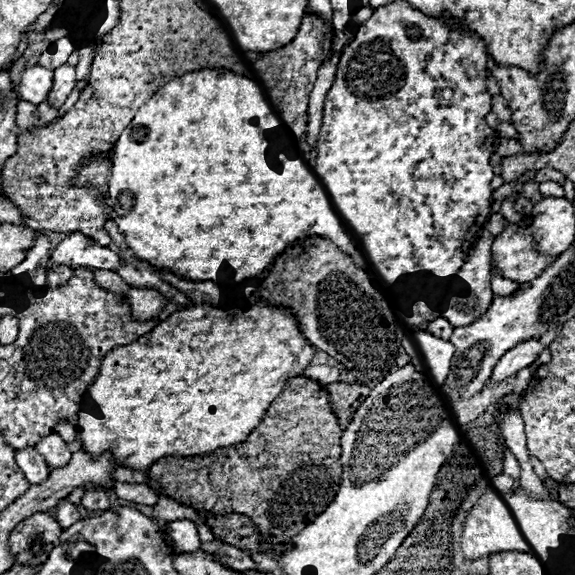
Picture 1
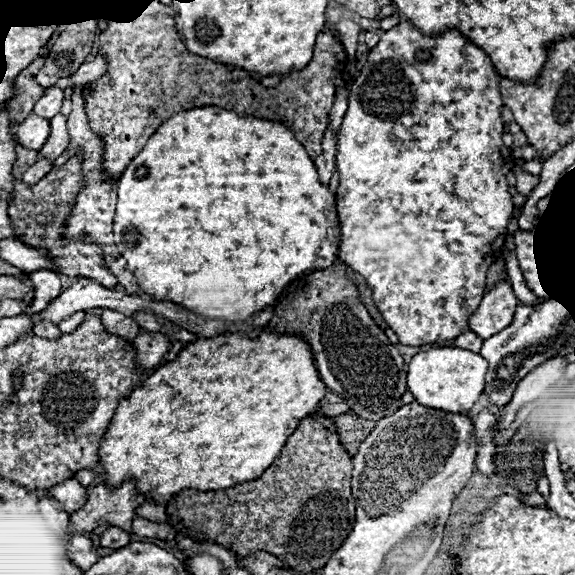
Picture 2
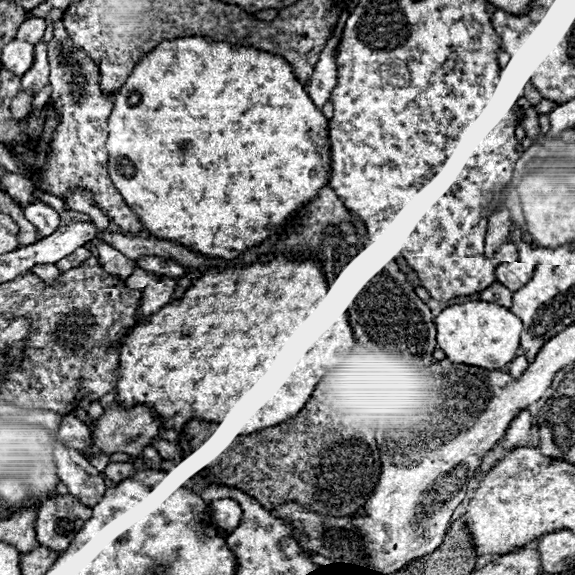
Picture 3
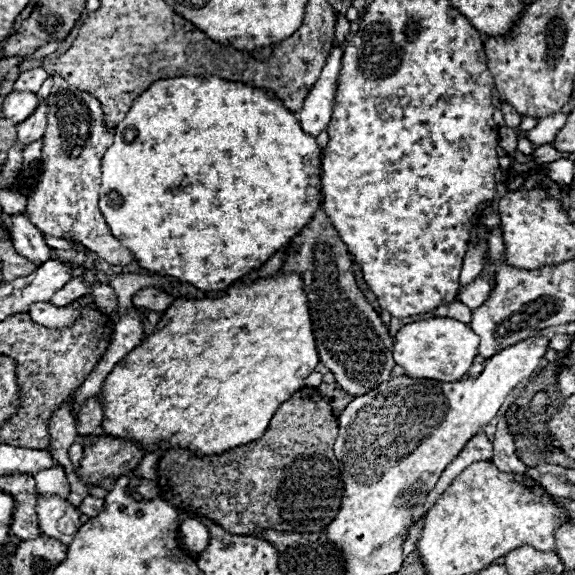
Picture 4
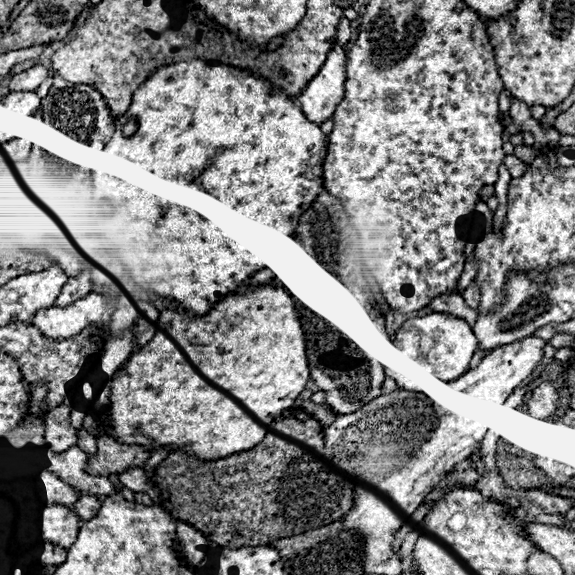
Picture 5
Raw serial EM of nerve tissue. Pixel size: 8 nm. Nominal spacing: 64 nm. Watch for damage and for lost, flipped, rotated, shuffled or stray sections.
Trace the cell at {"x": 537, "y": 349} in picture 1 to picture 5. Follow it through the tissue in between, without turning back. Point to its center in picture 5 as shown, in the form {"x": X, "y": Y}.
{"x": 379, "y": 463}

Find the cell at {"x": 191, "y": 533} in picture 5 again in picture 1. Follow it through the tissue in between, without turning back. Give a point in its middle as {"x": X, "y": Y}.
{"x": 182, "y": 535}

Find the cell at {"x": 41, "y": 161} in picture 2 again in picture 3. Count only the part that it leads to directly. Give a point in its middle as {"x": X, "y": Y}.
{"x": 22, "y": 106}

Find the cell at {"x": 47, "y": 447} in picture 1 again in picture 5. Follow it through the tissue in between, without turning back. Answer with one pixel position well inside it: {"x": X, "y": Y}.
{"x": 52, "y": 491}

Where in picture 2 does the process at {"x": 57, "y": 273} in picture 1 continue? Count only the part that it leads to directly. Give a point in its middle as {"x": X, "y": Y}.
{"x": 70, "y": 324}

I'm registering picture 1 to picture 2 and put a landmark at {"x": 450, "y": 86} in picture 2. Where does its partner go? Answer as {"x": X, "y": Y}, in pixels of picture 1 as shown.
{"x": 440, "y": 63}

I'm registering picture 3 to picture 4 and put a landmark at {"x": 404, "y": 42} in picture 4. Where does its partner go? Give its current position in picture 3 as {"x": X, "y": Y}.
{"x": 412, "y": 8}

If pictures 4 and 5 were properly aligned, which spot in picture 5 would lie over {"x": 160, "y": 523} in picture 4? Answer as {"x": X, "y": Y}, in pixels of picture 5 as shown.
{"x": 156, "y": 532}

